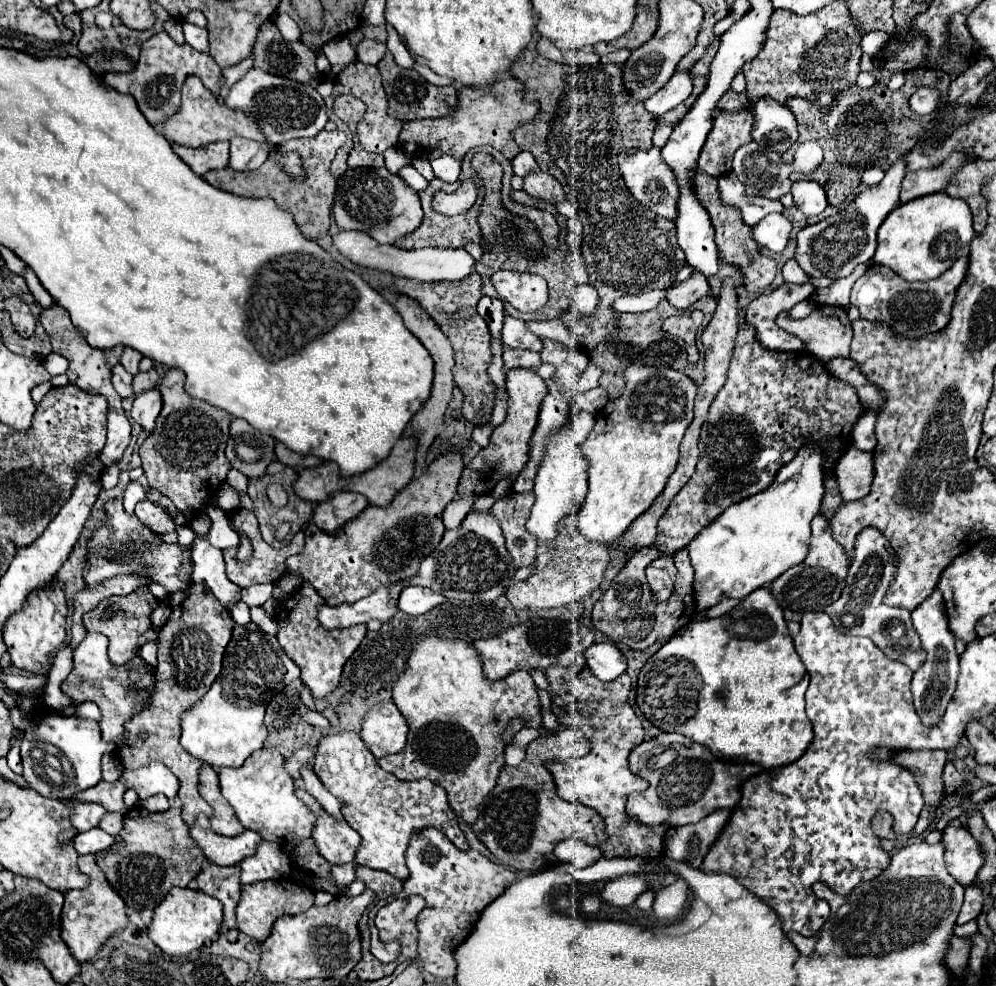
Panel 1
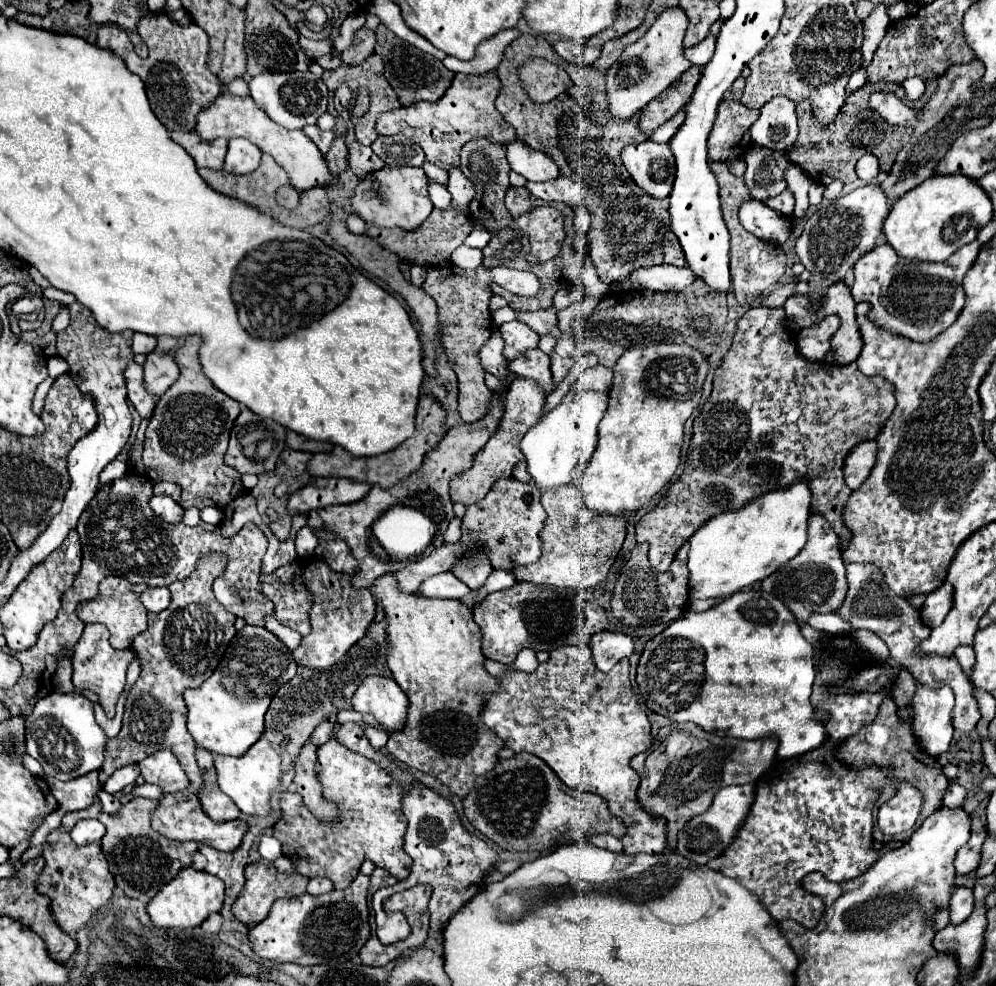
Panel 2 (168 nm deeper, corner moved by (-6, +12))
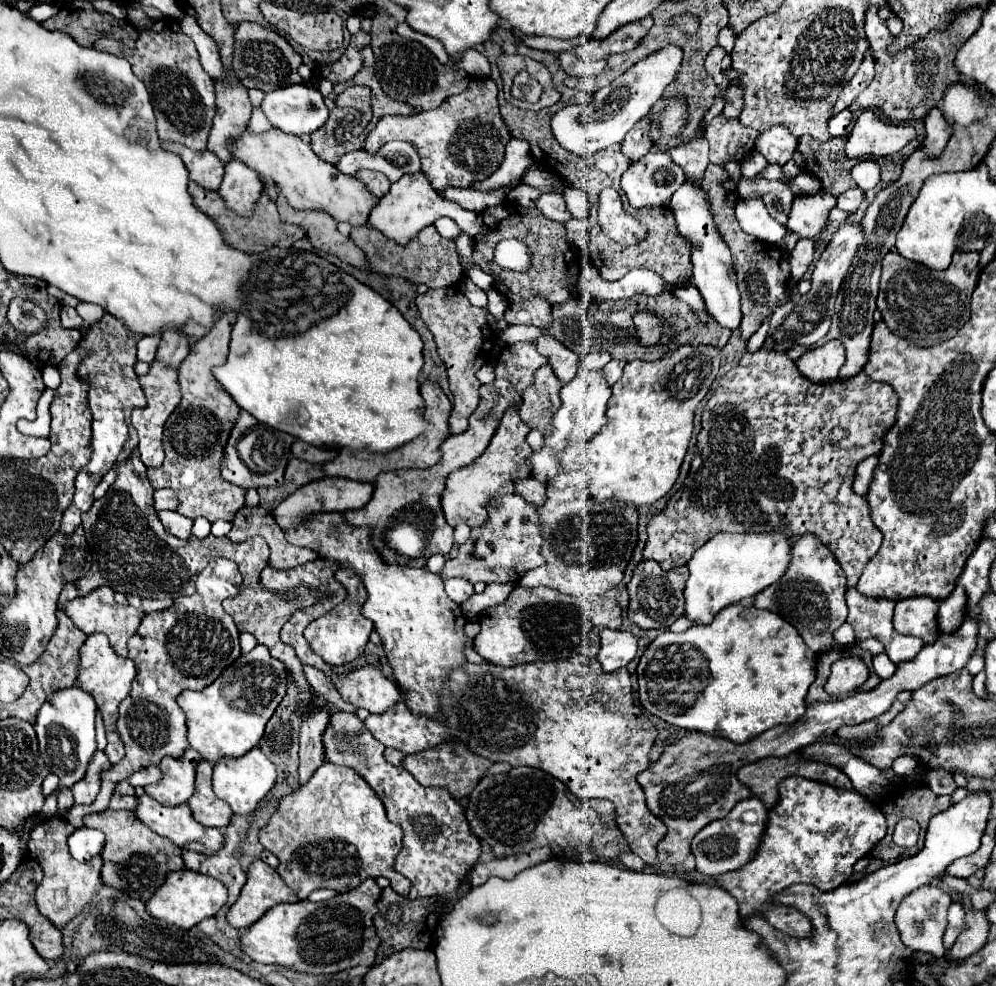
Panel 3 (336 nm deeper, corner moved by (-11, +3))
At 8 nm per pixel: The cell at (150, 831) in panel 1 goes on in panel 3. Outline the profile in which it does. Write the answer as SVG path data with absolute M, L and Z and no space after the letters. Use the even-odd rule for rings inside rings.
M106 809L102 813L92 813L86 815L84 825L90 829L100 829L106 835L106 843L102 849L102 883L122 889L126 891L130 897L148 901L154 891L164 883L166 873L170 871L178 871L184 869L184 861L182 861L182 851L166 841L164 837L158 837L154 831L150 831L146 825L142 825L132 813L128 811L114 811L114 809Z

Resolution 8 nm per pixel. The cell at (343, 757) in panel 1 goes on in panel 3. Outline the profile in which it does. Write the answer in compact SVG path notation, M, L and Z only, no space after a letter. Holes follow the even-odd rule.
M330 761L322 763L306 785L280 801L268 825L260 829L258 839L266 851L278 857L280 865L276 871L300 901L308 899L308 895L316 889L334 889L338 893L346 893L356 889L368 877L386 877L392 883L392 889L404 897L410 891L410 881L392 869L394 857L402 849L402 829L388 821L382 801L376 797L376 793L372 793L362 777L358 777L358 773Z

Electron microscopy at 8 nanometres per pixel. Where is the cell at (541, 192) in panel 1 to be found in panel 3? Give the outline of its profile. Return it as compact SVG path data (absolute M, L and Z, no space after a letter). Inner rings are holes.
M550 193L550 195L542 195L538 201L536 201L536 207L538 211L552 219L552 221L558 221L558 223L566 223L568 221L568 209L566 209L566 201L562 195L556 195L556 193Z

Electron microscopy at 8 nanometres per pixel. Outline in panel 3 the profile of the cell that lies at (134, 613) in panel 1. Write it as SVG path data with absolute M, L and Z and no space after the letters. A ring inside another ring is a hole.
M98 587L94 593L88 593L84 597L78 597L78 599L72 599L68 603L64 603L62 607L66 611L66 615L72 619L72 623L86 635L92 635L92 633L104 633L108 639L110 639L110 645L112 649L126 657L128 649L126 649L126 641L138 631L138 625L140 625L140 617L138 617L138 611L130 605L120 605L116 603L114 599L114 591L112 587Z

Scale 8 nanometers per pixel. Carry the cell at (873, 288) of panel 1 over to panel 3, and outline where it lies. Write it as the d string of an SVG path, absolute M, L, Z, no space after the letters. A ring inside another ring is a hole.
M890 251L882 261L882 279L878 293L878 309L888 329L912 341L918 347L938 345L952 339L970 319L970 297L980 277L980 253L954 253L948 269L936 271L914 261L906 261L900 253Z

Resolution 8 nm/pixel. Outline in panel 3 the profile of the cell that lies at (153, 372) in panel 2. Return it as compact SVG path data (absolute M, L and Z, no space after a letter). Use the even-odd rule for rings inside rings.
M164 329L162 341L156 353L156 361L180 367L190 353L190 337L182 329Z

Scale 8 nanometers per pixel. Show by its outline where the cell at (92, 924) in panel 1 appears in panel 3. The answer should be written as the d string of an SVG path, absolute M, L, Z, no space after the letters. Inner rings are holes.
M50 817L50 819L40 821L32 829L30 839L28 839L28 855L34 861L38 861L44 871L44 879L36 889L36 905L38 905L40 913L44 917L48 917L58 929L62 929L72 917L76 917L86 907L86 903L96 895L96 891L102 887L102 881L100 881L102 859L94 857L86 863L78 863L68 853L66 839L74 831L76 831L76 827L70 825L66 819Z

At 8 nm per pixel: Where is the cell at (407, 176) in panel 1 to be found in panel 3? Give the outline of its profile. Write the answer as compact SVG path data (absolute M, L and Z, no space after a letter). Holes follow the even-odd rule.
M438 219L438 221L434 223L434 227L436 227L438 233L440 233L444 239L448 239L448 241L454 241L454 239L460 237L460 233L462 233L450 219Z

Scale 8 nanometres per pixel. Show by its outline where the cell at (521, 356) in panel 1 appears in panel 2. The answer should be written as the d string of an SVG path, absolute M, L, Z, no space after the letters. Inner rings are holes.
M531 348L523 356L519 354L517 358L513 358L509 362L509 372L517 374L517 376L537 380L545 388L547 394L553 390L553 378L551 378L551 370L549 370L549 356L545 352L541 352L539 348Z

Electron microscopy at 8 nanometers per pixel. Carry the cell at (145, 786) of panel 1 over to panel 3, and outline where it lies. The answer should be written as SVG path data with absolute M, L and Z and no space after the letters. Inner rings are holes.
M192 747L178 759L164 757L160 769L164 773L162 781L156 785L146 785L144 791L162 805L180 805L186 803L194 793L194 769L202 761L202 755Z

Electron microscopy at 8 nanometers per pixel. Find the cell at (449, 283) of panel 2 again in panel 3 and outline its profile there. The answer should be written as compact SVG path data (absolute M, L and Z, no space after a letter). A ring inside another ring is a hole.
M456 287L430 289L428 293L418 295L416 305L426 327L432 331L438 345L438 355L446 365L450 391L454 395L454 409L448 417L448 431L450 435L456 435L458 431L464 431L468 427L468 417L480 401L478 389L482 383L476 379L476 371L484 365L486 355L492 347L492 329L486 321L488 311L474 307Z

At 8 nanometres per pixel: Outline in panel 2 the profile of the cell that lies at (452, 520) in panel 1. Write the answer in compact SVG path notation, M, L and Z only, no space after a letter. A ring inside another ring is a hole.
M455 516L455 518L451 520L451 524L449 524L447 532L445 532L445 542L455 544L459 538L461 538L461 518L459 518L459 516Z

